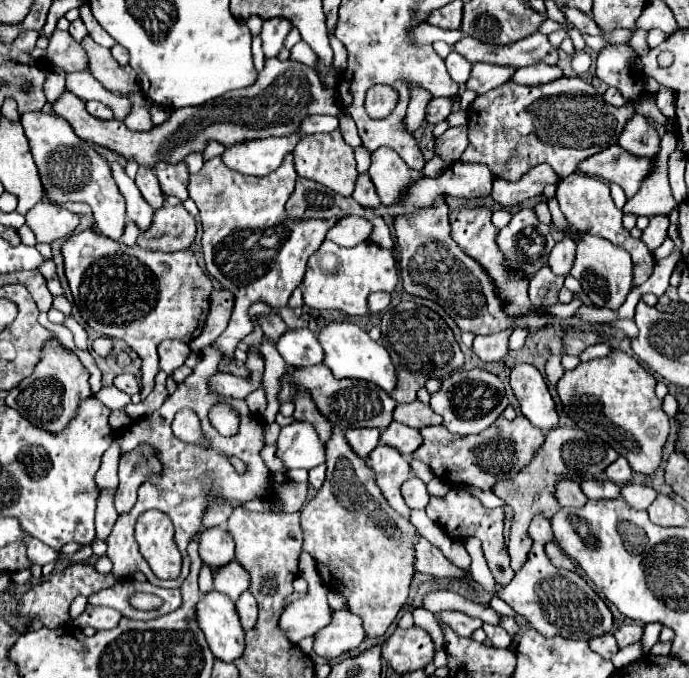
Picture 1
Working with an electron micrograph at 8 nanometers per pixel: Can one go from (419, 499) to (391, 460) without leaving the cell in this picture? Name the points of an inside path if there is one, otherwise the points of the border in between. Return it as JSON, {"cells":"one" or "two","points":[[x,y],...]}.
{"cells":"two","points":[[411,475],[411,478],[404,482],[401,491],[402,496],[406,501],[406,504],[412,509]]}

